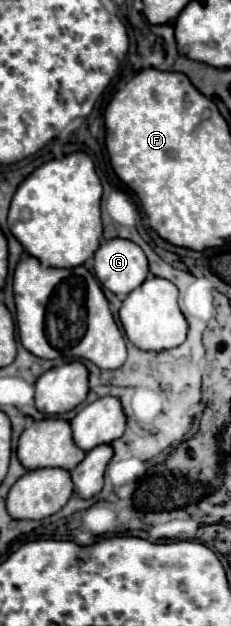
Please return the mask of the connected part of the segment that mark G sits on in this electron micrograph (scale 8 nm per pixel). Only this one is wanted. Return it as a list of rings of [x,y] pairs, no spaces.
[[[103,240],[95,252],[95,276],[117,296],[127,296],[131,290],[139,288],[147,274],[147,258],[131,240]]]

